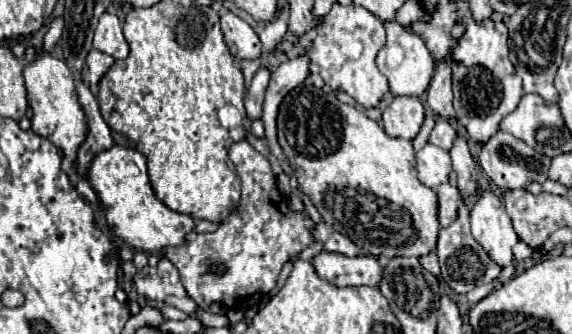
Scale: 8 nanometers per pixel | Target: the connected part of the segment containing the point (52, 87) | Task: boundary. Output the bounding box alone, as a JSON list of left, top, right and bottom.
[23,53,87,177]

